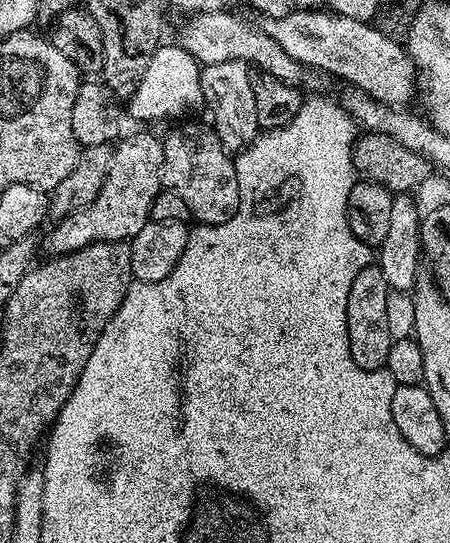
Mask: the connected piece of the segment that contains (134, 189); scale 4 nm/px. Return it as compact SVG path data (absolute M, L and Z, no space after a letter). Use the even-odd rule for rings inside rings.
M131 134L125 138L114 147L115 155L111 161L109 176L105 176L105 184L101 184L97 200L58 219L54 223L55 227L48 232L47 242L45 238L48 255L68 254L98 242L127 242L135 238L137 232L141 232L141 228L145 228L145 224L151 221L153 200L161 189L163 143L151 134Z

